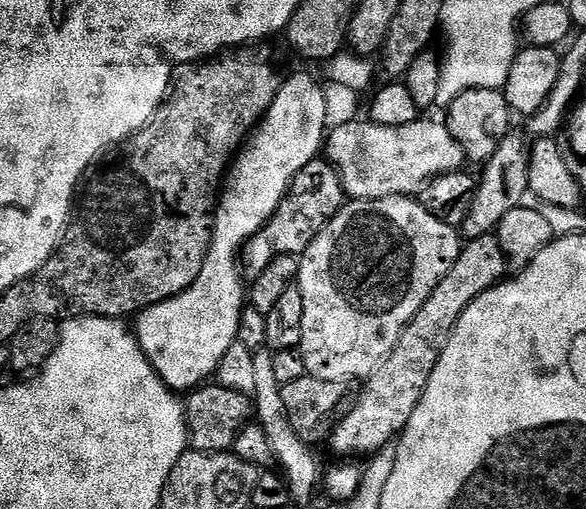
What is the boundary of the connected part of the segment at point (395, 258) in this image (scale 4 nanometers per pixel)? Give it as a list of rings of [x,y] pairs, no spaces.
[[[389,196],[364,202],[351,200],[344,204],[337,212],[337,216],[333,216],[333,220],[329,220],[329,224],[325,224],[323,231],[316,236],[313,244],[309,244],[307,251],[299,258],[297,285],[301,292],[301,300],[305,303],[305,317],[301,322],[301,344],[297,349],[303,355],[308,375],[317,380],[345,380],[346,382],[370,378],[372,372],[391,355],[397,340],[405,332],[405,328],[411,323],[413,316],[417,316],[421,304],[425,304],[425,300],[429,300],[429,292],[433,292],[433,288],[437,288],[437,284],[441,284],[441,280],[445,280],[445,276],[449,276],[449,268],[453,268],[453,264],[457,264],[460,249],[460,231],[449,223],[443,223],[437,216],[431,215],[423,206],[422,201],[416,200],[414,197]]]

